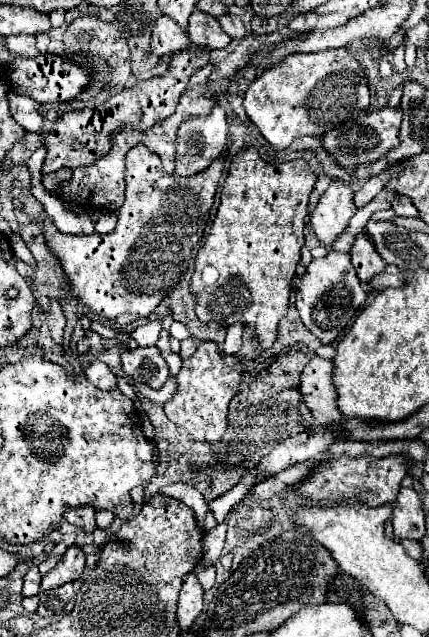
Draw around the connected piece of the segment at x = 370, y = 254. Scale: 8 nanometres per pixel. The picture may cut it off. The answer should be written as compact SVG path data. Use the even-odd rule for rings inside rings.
M360 232L354 238L352 248L350 248L350 258L352 258L356 274L358 274L358 278L362 282L368 282L376 274L380 274L384 270L384 266L386 266L382 256L376 254L374 242L370 242L370 238L366 238L366 232Z

